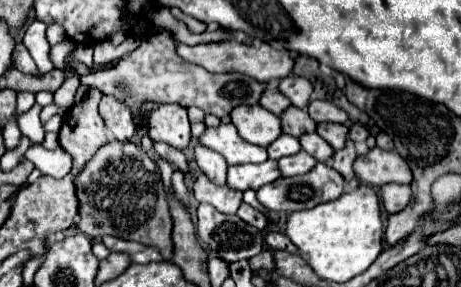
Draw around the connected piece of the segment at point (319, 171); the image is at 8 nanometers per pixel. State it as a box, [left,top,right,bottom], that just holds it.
[257,164,345,212]

